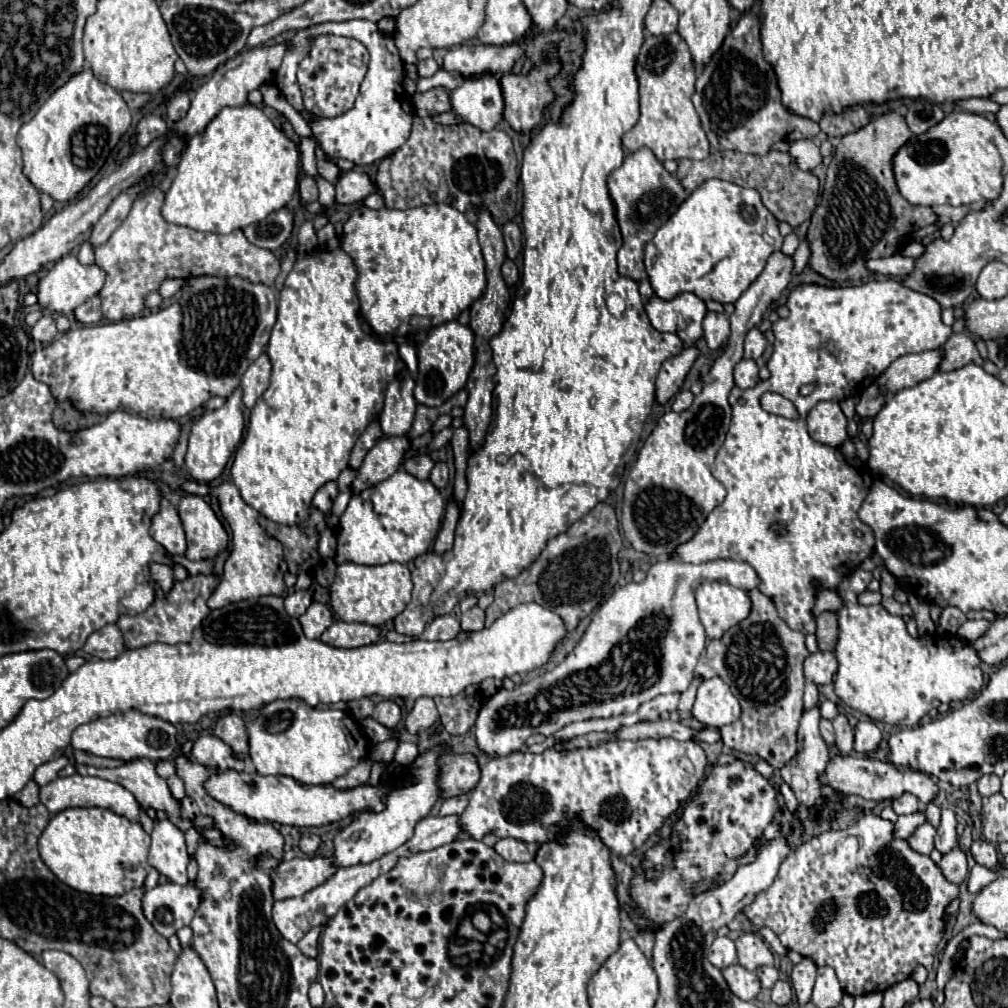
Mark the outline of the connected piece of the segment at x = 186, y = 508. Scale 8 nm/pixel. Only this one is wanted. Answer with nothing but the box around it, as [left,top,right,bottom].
[178,495,228,561]

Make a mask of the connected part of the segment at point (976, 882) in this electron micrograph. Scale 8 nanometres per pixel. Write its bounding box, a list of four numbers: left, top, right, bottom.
[968,865,998,893]

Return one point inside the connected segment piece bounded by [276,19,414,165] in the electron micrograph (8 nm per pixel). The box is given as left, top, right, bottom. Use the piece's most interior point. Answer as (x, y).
(380, 122)

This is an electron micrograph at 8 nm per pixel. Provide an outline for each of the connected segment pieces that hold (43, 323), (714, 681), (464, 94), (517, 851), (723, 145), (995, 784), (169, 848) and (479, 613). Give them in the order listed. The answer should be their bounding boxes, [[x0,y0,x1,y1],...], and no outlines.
[[30,315,56,343],[692,677,740,729],[450,75,504,131],[494,839,532,861],[692,13,820,153],[978,775,1000,797],[148,819,188,885],[460,605,484,631]]

